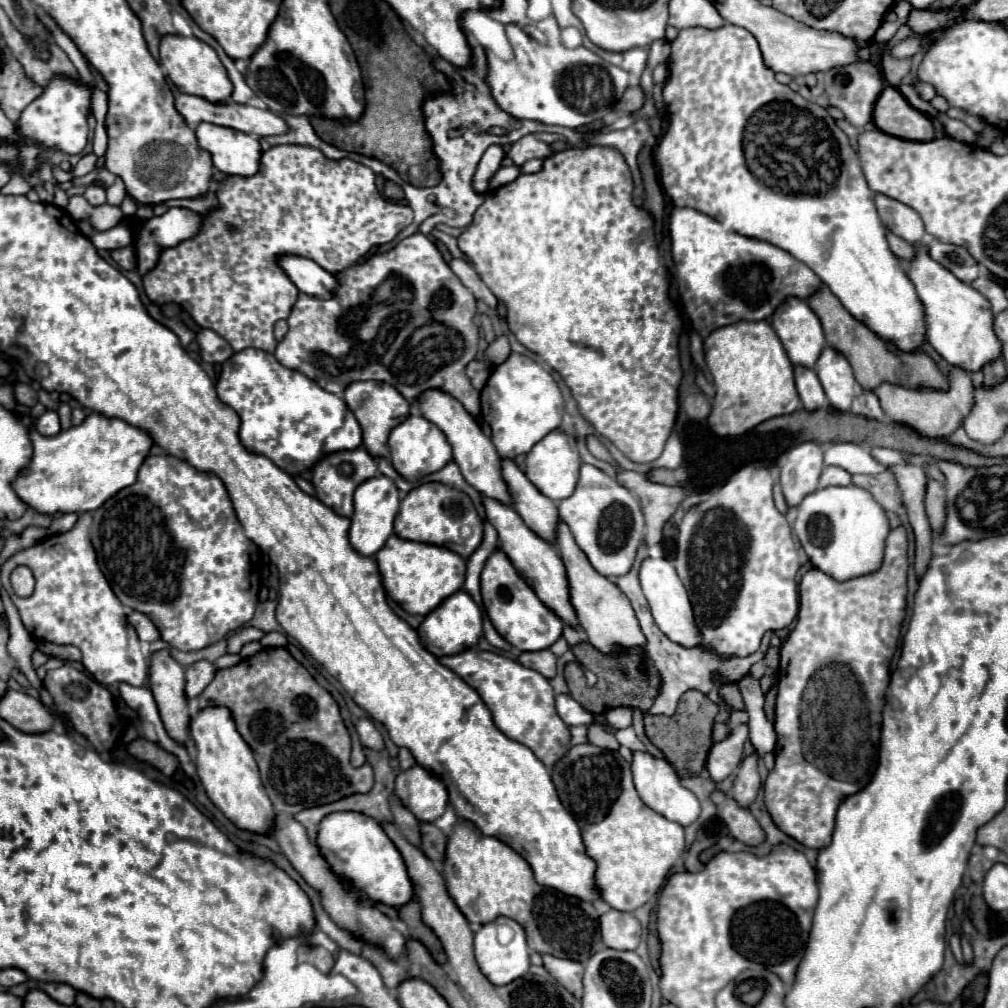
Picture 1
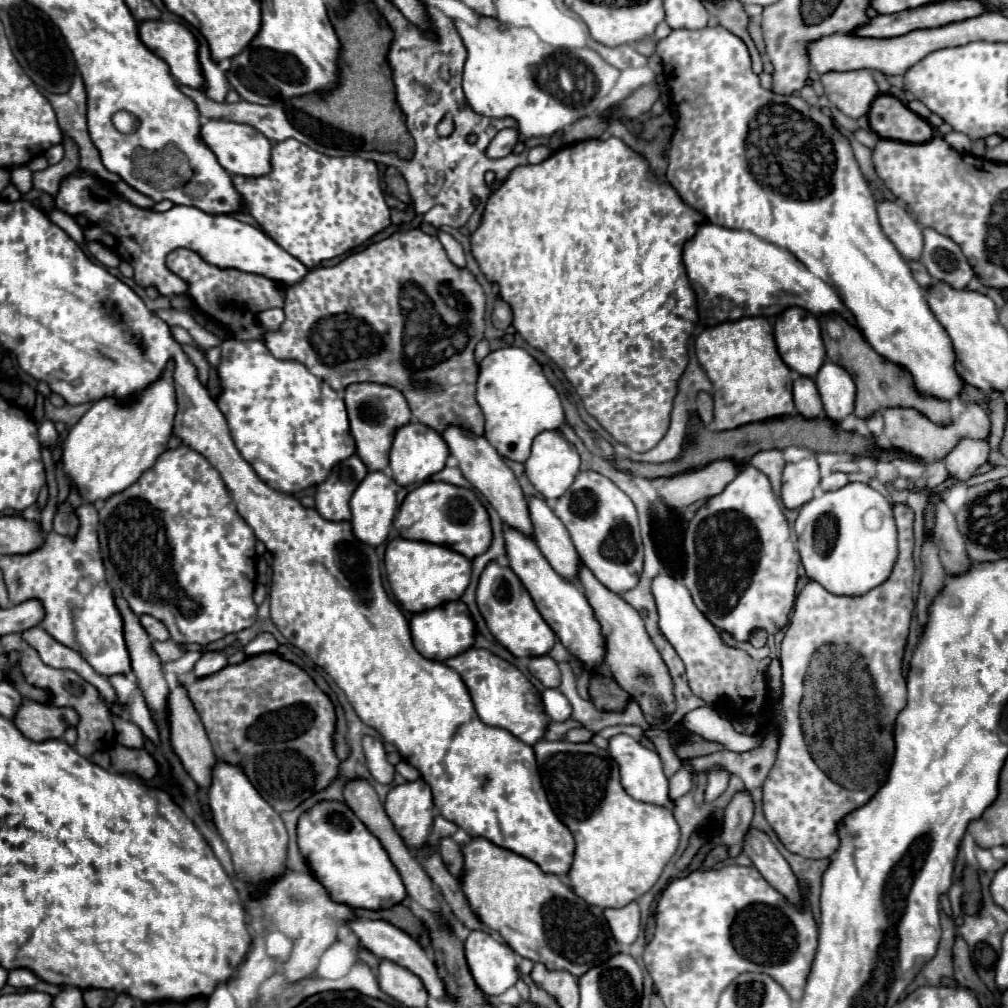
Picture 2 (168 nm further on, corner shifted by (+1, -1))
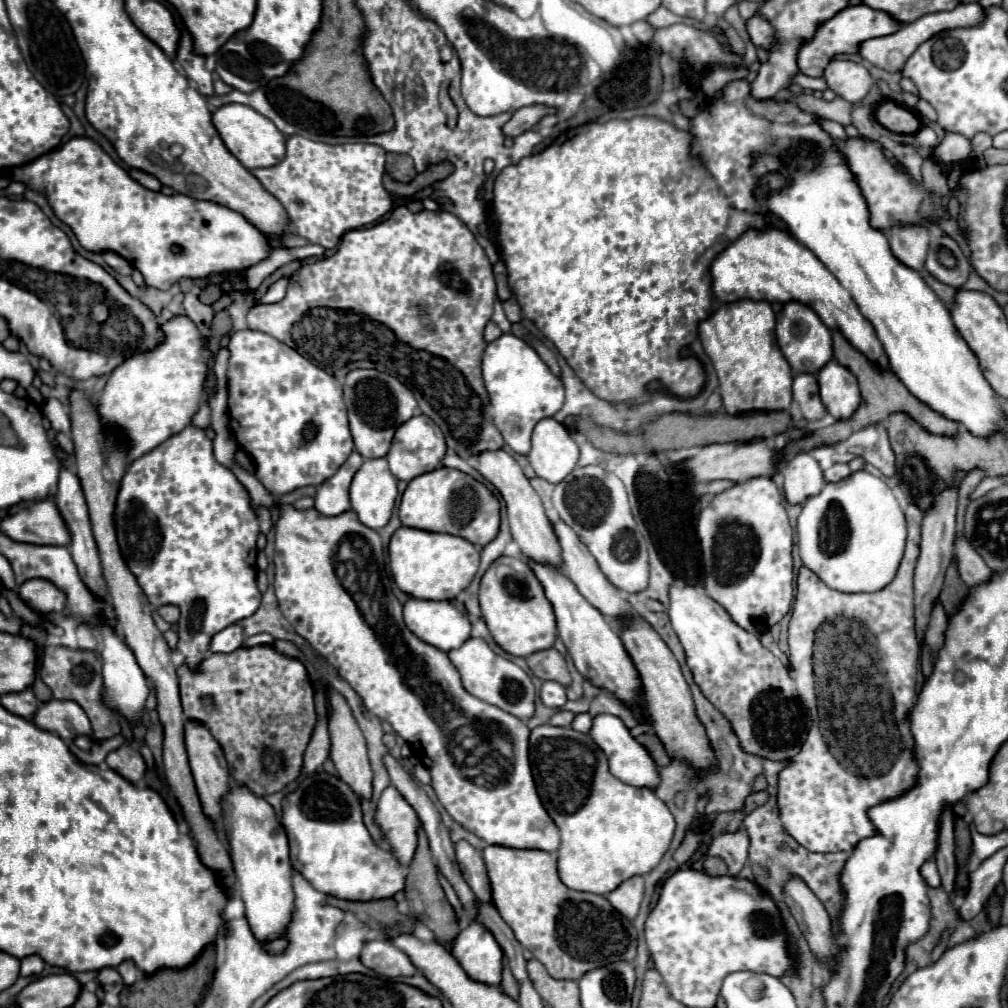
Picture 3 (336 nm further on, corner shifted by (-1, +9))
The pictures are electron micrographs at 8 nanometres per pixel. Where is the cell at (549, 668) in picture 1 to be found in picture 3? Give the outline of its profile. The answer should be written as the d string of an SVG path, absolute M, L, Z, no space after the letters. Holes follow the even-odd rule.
M546 648L546 650L534 652L534 654L526 656L526 662L528 662L528 668L532 670L532 674L540 680L554 680L562 686L570 686L570 682L572 682L566 660L556 648Z

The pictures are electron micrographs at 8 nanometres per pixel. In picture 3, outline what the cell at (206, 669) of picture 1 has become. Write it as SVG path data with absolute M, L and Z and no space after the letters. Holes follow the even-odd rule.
M232 624L228 628L224 628L222 632L218 632L212 638L210 650L212 652L234 652L236 648L240 648L244 642L244 630L238 624Z

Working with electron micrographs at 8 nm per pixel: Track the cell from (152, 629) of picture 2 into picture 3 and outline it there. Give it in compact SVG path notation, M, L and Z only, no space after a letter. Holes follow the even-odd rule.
M162 606L162 608L158 608L158 612L170 624L176 624L178 618L180 618L180 608L178 606Z

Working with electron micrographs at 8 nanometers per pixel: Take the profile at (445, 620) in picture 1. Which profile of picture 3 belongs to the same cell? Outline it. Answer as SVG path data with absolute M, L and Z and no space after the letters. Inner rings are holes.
M408 598L404 604L406 626L424 642L448 652L470 638L470 620L452 602Z

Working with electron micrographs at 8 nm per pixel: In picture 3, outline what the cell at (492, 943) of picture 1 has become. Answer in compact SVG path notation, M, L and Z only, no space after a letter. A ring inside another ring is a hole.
M470 922L468 928L458 932L450 946L450 954L468 978L490 986L500 984L502 948L480 922Z

